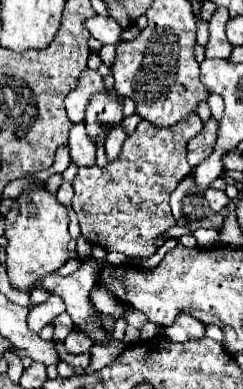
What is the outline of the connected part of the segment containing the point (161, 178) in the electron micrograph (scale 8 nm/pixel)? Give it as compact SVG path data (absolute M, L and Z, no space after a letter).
M190 115L174 127L162 129L140 121L136 131L126 137L118 161L106 167L78 169L72 181L72 209L78 215L82 235L92 245L102 245L106 251L112 249L132 259L150 257L156 251L154 239L176 225L168 199L176 185L192 173L186 159L186 145L202 127L198 115Z

